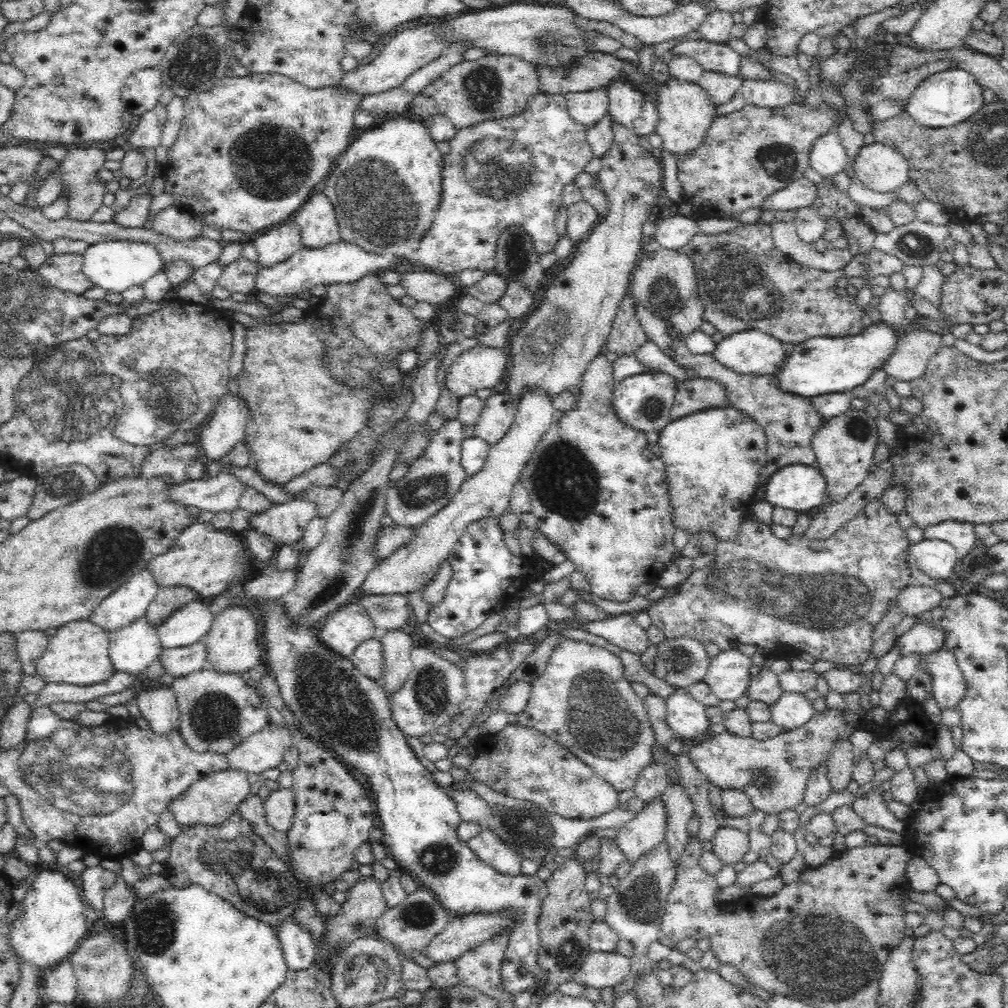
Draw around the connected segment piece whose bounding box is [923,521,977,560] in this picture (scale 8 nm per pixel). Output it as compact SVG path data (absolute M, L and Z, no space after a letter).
M946 521L934 524L923 530L923 537L950 543L956 549L958 560L976 548L974 525L967 522Z

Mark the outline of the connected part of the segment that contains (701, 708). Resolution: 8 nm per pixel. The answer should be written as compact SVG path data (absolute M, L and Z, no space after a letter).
M678 690L664 699L668 727L678 740L707 738L711 723L706 717L706 707L701 702Z

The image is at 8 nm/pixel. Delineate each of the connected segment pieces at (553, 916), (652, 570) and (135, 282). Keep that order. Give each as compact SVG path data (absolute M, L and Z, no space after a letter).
M573 858L562 862L552 876L545 880L548 896L542 902L537 924L540 931L537 968L546 972L549 987L558 987L572 980L574 973L590 954L589 928L595 920L590 911L593 894L584 887L586 877L584 865Z
M604 352L595 356L592 362L584 370L582 381L578 384L580 395L576 396L574 408L570 411L564 411L562 418L548 428L546 434L543 434L538 446L534 449L530 456L530 460L526 462L526 466L522 471L520 484L529 492L531 498L531 512L537 518L539 530L543 532L545 537L554 546L560 549L565 555L566 560L570 560L575 566L575 570L582 571L582 574L590 583L591 593L612 602L629 601L636 596L642 584L653 586L659 578L662 570L674 559L676 554L676 546L672 541L675 528L672 525L672 505L670 505L670 495L668 495L668 485L666 485L666 471L664 471L664 463L650 449L650 443L646 439L644 432L630 427L629 424L618 420L614 407L611 403L616 382L613 378L613 364L606 359Z
M108 240L90 247L83 254L82 272L93 284L106 292L120 294L130 286L143 286L157 272L165 268L162 256L151 243L128 240Z

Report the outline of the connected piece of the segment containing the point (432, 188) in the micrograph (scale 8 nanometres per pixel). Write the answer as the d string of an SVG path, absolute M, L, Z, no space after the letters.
M406 115L398 116L396 118L383 117L379 119L377 124L369 128L362 134L353 144L348 146L347 150L337 158L332 174L324 181L322 186L323 193L327 196L339 224L341 232L341 240L346 243L353 243L362 248L366 253L374 253L378 255L386 255L386 250L394 250L394 254L398 254L398 246L402 246L402 242L414 242L414 246L418 246L420 238L426 235L426 229L430 228L430 222L434 222L434 210L438 210L438 202L440 202L440 194L442 194L442 172L445 164L444 156L436 148L436 142L432 139L430 132L426 129L425 124L418 118L408 117Z

